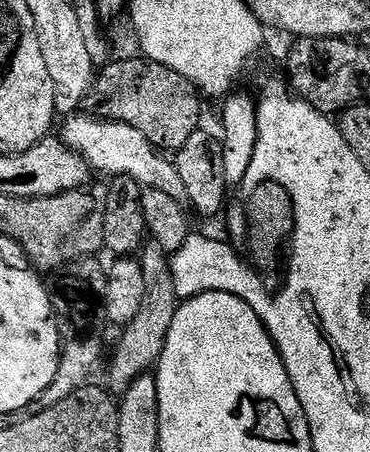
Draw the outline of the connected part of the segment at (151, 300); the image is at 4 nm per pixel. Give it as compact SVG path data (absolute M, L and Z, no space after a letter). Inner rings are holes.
M154 245L144 246L138 262L145 277L145 295L136 317L122 328L123 336L120 337L119 344L111 355L111 368L107 371L106 386L115 393L126 391L129 385L133 385L138 375L150 372L158 364L165 349L165 341L169 337L169 325L173 325L175 309L181 302L174 291L171 260L163 250Z

